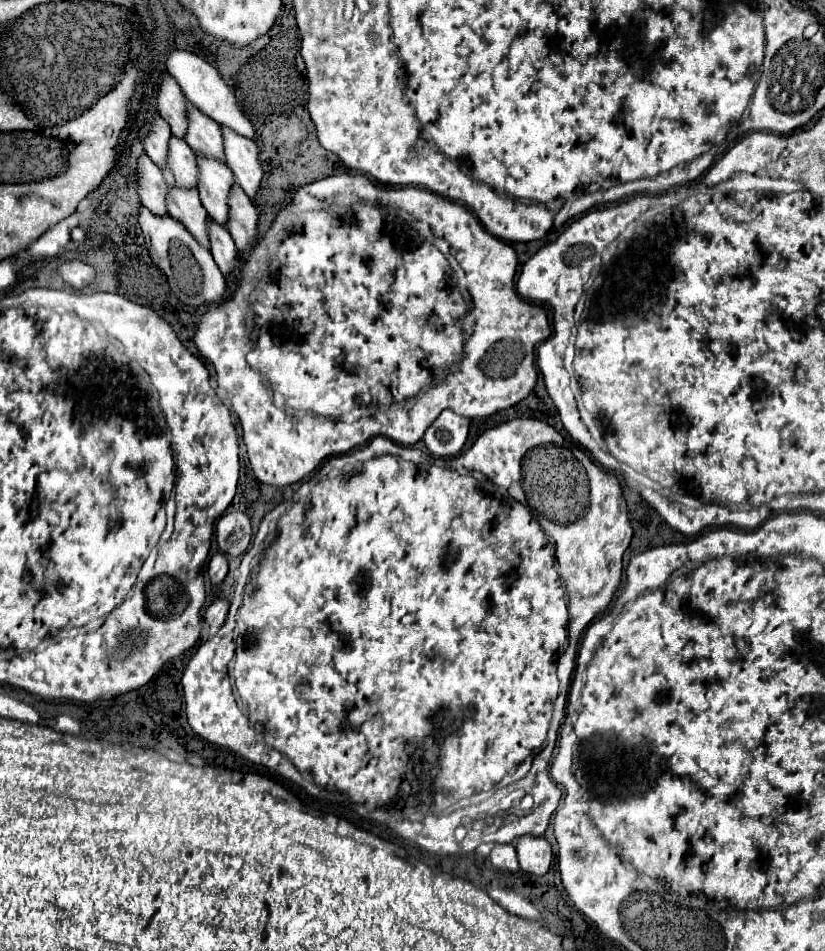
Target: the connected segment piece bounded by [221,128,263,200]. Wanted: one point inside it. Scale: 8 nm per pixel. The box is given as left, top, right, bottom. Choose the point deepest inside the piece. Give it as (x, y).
(243, 154)

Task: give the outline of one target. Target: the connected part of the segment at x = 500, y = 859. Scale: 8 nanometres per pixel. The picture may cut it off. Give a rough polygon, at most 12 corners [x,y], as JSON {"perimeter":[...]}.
{"perimeter":[[495,844],[489,858],[499,870],[519,870],[513,844]]}

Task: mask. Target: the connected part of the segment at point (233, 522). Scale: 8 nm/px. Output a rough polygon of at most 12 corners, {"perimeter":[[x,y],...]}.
{"perimeter":[[225,512],[215,524],[219,550],[239,556],[251,544],[251,520]]}

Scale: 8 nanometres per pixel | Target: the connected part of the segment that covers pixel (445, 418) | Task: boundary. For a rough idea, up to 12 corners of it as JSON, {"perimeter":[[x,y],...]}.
{"perimeter":[[443,410],[425,432],[437,458],[457,456],[469,418]]}

